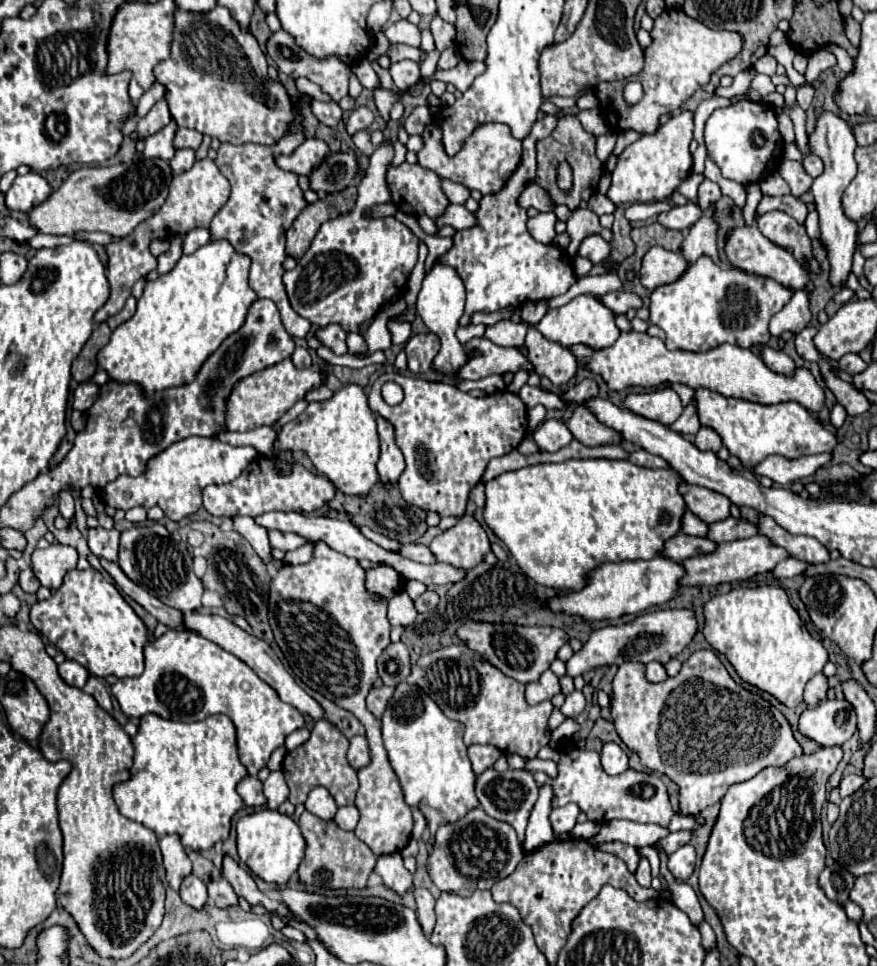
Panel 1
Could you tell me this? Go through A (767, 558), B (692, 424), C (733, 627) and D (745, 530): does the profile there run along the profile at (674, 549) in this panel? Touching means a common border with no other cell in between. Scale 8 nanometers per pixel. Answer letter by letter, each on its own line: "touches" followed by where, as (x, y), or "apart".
A: touches (699, 554)
B: apart
C: apart
D: touches (711, 539)

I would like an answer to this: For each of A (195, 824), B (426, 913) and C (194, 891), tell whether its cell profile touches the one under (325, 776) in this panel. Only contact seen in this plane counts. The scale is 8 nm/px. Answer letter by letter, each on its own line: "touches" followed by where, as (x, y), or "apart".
A: apart
B: apart
C: apart

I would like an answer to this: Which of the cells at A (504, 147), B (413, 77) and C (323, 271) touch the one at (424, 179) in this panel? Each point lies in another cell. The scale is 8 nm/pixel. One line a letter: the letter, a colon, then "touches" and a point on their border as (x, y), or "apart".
A: touches (429, 170)
B: apart
C: touches (387, 183)

